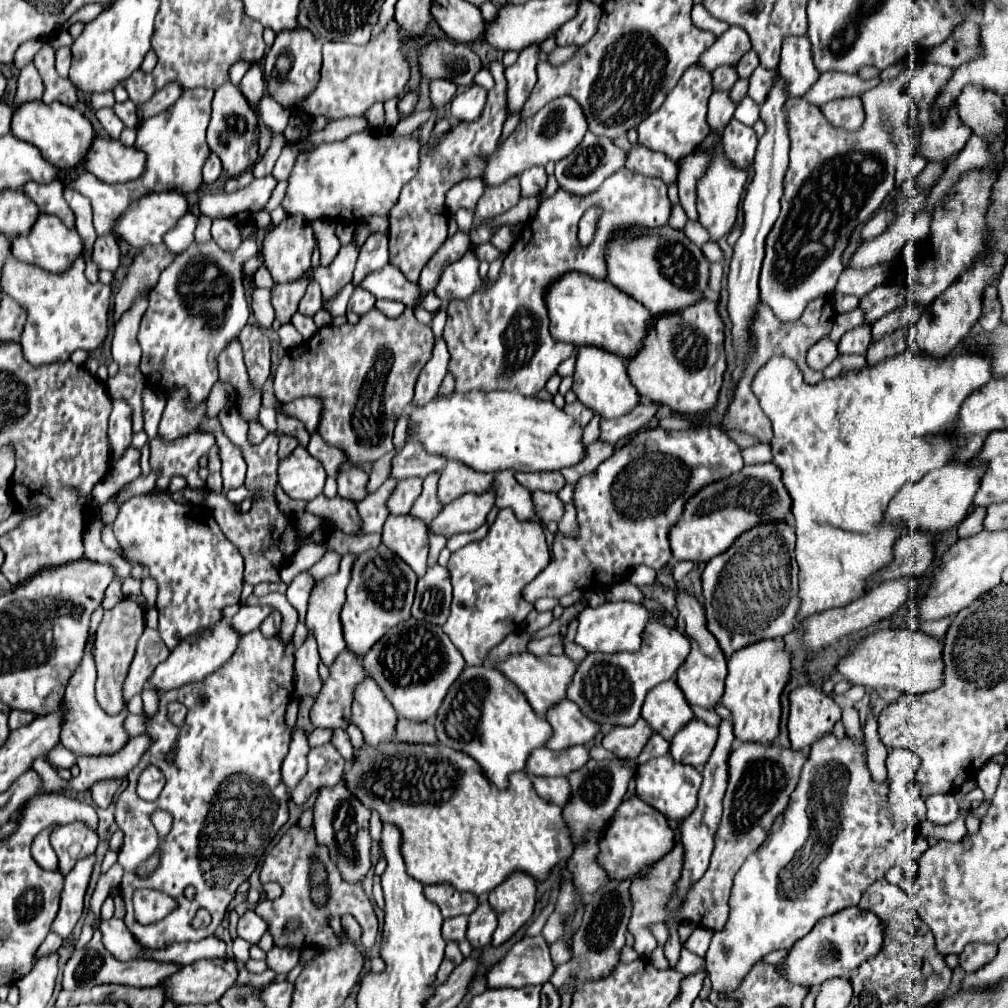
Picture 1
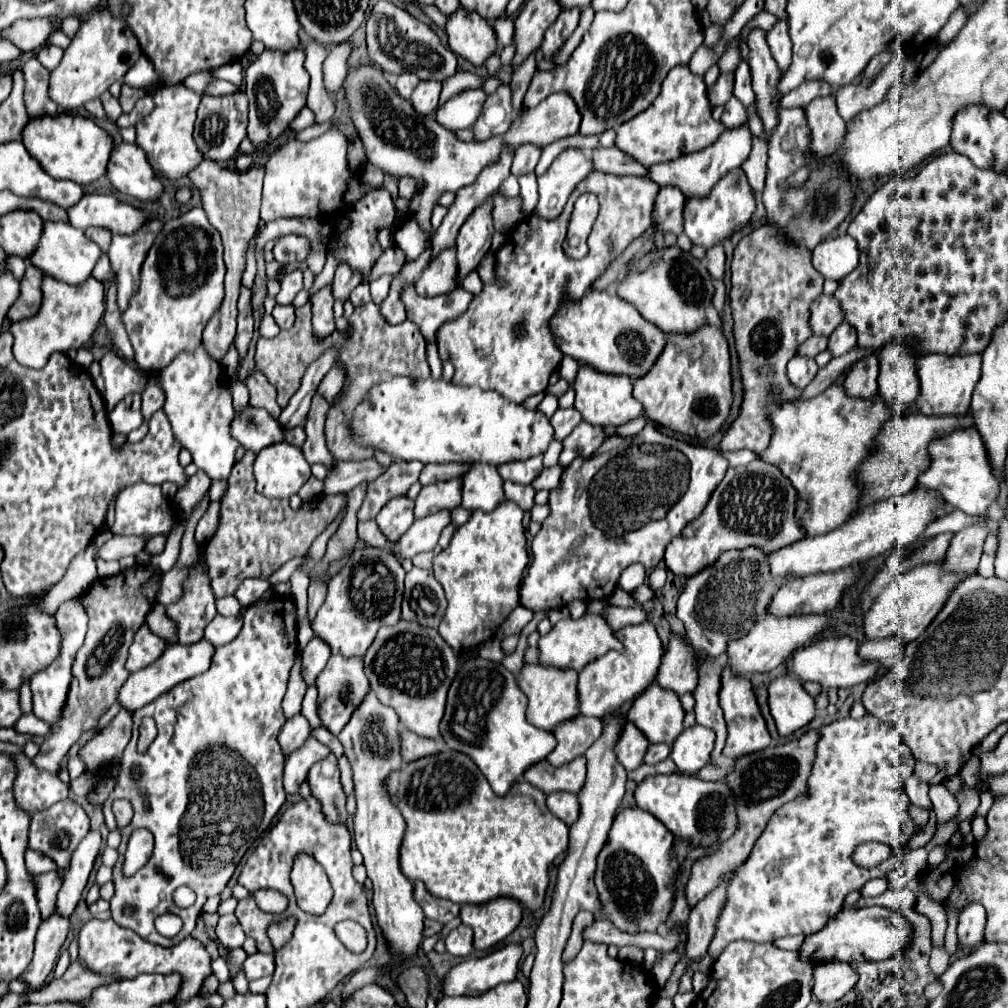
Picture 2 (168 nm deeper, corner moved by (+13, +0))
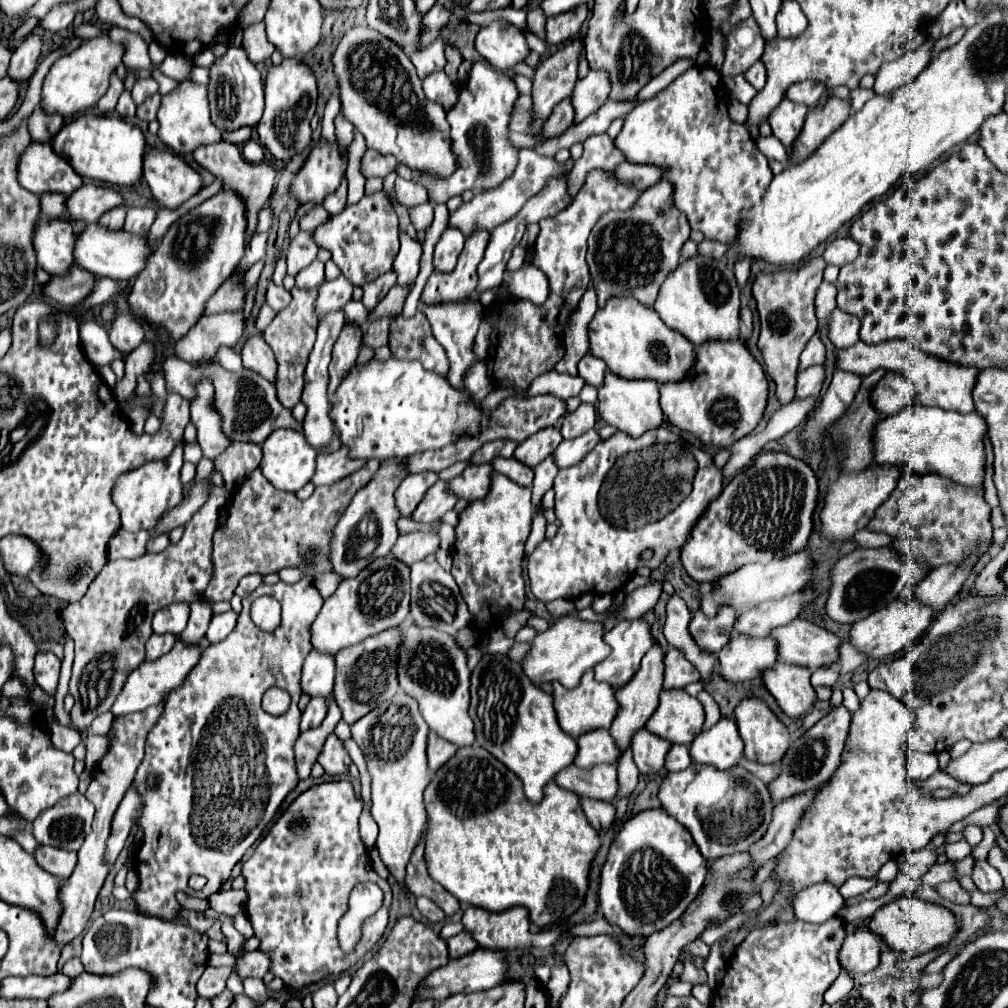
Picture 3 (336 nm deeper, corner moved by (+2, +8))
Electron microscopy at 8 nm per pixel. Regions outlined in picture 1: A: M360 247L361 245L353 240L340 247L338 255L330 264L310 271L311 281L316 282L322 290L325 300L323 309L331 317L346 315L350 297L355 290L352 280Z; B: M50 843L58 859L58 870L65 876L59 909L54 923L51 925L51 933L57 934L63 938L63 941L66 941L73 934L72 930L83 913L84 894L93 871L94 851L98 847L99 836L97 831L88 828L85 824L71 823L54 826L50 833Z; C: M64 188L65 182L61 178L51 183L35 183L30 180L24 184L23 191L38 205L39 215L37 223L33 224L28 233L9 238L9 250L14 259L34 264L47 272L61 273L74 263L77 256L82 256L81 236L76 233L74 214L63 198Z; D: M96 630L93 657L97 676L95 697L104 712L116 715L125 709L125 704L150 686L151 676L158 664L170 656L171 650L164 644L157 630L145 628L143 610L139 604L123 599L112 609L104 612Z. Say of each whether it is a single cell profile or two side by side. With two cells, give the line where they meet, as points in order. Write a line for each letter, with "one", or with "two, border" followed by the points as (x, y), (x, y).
A: two, border (351, 283), (346, 283), (325, 301)
B: two, border (93, 855), (84, 856), (65, 876)
C: two, border (39, 213), (55, 215), (68, 228), (74, 229)
D: two, border (145, 628), (137, 639), (134, 655), (124, 677), (122, 685), (122, 701), (124, 704)

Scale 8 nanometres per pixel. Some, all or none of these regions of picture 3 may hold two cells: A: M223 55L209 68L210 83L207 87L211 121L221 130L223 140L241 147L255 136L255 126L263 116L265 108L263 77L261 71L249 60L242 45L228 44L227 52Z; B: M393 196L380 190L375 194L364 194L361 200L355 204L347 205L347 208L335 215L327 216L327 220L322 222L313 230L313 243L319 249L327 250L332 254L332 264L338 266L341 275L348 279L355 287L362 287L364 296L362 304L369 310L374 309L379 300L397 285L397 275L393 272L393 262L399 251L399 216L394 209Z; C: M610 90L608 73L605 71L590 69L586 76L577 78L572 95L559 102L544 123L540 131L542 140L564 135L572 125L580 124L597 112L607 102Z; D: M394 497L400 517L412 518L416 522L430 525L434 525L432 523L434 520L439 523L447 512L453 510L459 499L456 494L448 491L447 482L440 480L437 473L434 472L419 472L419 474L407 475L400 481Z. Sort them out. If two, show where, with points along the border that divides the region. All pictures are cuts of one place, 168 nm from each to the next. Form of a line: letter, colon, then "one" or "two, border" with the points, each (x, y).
A: two, border (221, 130), (231, 131), (244, 125), (249, 126), (253, 130)
B: two, border (392, 271), (386, 271), (361, 286)
C: two, border (569, 97), (568, 100), (572, 106), (573, 124)
D: two, border (439, 479), (425, 492), (409, 517)

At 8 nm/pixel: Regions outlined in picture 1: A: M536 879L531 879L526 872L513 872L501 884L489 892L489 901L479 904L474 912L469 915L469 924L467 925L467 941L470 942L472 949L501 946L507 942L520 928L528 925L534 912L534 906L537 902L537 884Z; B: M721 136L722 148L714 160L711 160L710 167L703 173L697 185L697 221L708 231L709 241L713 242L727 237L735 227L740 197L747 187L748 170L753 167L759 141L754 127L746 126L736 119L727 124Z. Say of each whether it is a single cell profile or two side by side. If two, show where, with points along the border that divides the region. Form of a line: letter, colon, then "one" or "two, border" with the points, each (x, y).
A: two, border (489, 901), (490, 906), (496, 913), (496, 927), (491, 935), (491, 944)
B: two, border (720, 151), (735, 167), (744, 168), (747, 171)

